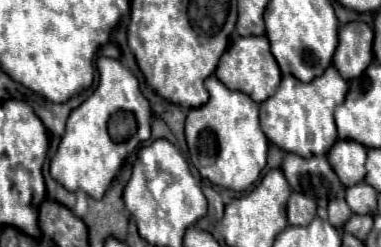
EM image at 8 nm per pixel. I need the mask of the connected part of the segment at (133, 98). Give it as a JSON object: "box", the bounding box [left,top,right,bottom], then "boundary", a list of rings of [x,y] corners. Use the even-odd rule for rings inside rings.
{"box":[50,56,152,198],"boundary":[[[100,56],[96,60],[96,68],[100,74],[98,88],[94,90],[94,94],[86,102],[82,102],[68,116],[66,132],[60,140],[56,156],[50,162],[50,174],[66,190],[72,190],[72,192],[82,190],[92,198],[102,198],[104,192],[108,190],[110,182],[114,180],[116,172],[120,170],[122,162],[126,160],[126,156],[140,142],[150,138],[150,116],[152,116],[152,112],[150,112],[148,100],[138,90],[138,80],[134,78],[134,74],[130,74],[126,68],[122,68],[122,64],[118,60]],[[118,110],[132,112],[136,116],[136,122],[138,122],[138,132],[128,142],[122,142],[122,144],[116,144],[108,134],[108,116],[112,116]]]}

